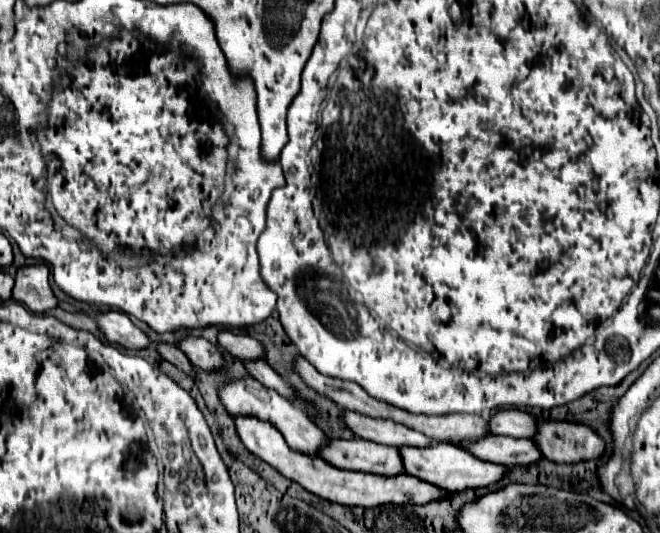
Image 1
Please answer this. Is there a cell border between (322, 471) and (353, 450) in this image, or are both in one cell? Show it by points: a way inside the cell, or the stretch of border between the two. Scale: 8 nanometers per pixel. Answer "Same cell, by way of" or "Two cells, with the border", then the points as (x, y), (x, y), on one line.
Two cells, with the border (319, 456), (332, 464), (332, 466), (342, 470), (365, 472), (387, 477), (406, 473)

